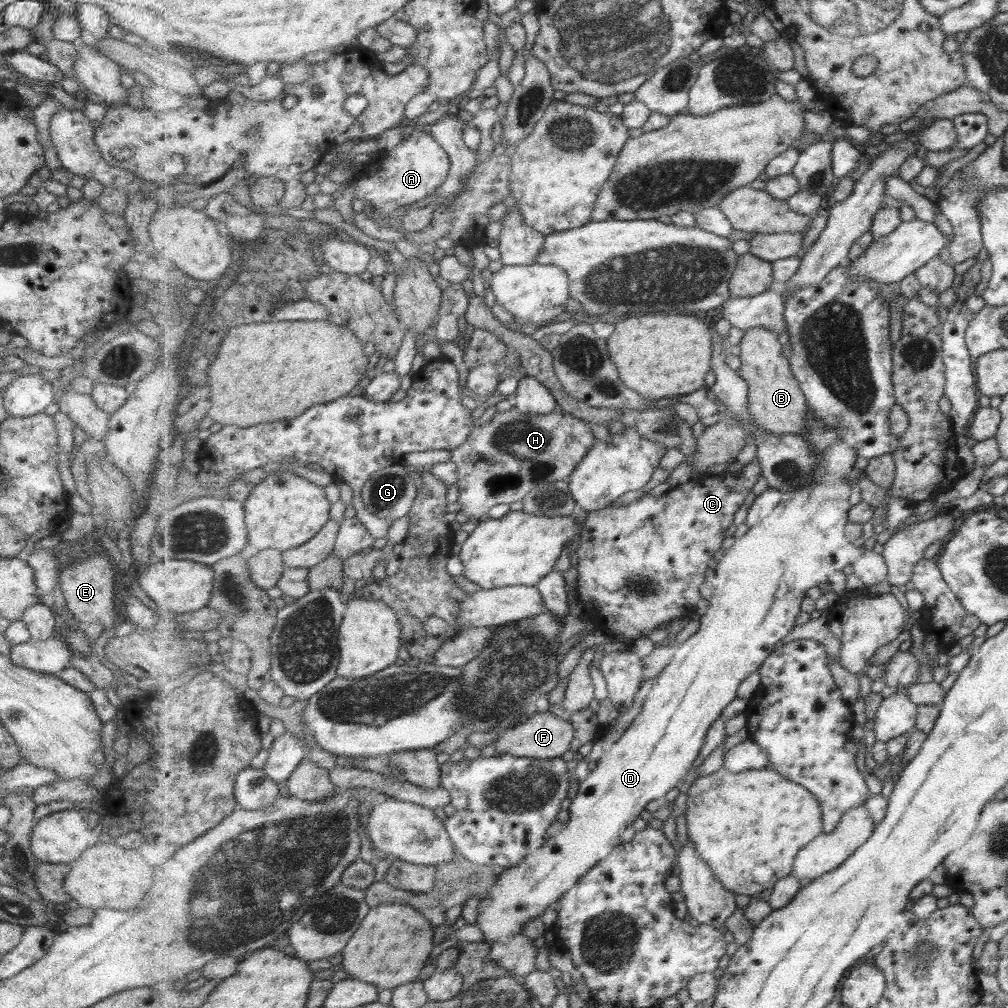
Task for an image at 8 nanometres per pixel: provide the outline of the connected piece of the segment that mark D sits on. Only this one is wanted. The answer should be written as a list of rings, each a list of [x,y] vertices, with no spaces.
[[[815,417],[813,422],[810,422],[808,432],[803,435],[805,441],[813,443],[817,453],[819,453],[821,466],[819,470],[816,470],[815,478],[811,482],[811,486],[807,488],[801,488],[796,493],[783,495],[782,501],[779,506],[759,525],[750,527],[747,534],[743,538],[736,540],[736,543],[732,547],[726,547],[725,552],[717,559],[713,569],[715,570],[714,576],[709,579],[710,584],[714,590],[712,597],[704,604],[702,609],[702,616],[699,618],[700,629],[690,636],[684,643],[678,646],[674,657],[671,662],[665,667],[665,670],[658,674],[656,677],[657,682],[653,685],[648,696],[644,700],[642,711],[634,718],[633,722],[626,728],[626,731],[620,736],[620,739],[614,743],[610,750],[602,756],[597,762],[596,767],[590,771],[588,777],[579,782],[578,792],[571,800],[570,807],[568,808],[569,819],[562,824],[562,829],[559,829],[552,837],[547,836],[545,844],[541,848],[535,850],[530,855],[527,855],[522,861],[517,861],[513,866],[504,868],[504,871],[498,877],[496,885],[487,893],[485,898],[481,899],[481,908],[479,908],[479,920],[477,920],[477,926],[484,934],[483,940],[489,944],[495,943],[496,940],[502,940],[504,936],[510,934],[519,934],[521,930],[529,921],[541,917],[543,912],[547,908],[555,909],[559,899],[565,895],[565,893],[571,891],[579,880],[597,864],[600,860],[607,858],[611,852],[615,850],[616,846],[619,846],[621,842],[621,834],[625,830],[626,826],[631,826],[635,822],[635,818],[639,818],[639,814],[645,810],[645,806],[657,798],[663,798],[667,792],[671,792],[673,788],[679,788],[679,782],[687,776],[687,772],[691,770],[695,760],[702,754],[703,745],[706,743],[706,736],[710,728],[715,722],[718,722],[723,714],[723,710],[735,700],[738,696],[738,689],[744,680],[747,680],[751,674],[756,670],[759,670],[763,663],[770,658],[770,654],[779,645],[789,632],[796,627],[796,620],[798,620],[799,614],[802,611],[802,602],[806,598],[807,590],[813,588],[813,586],[819,586],[821,582],[827,582],[829,576],[837,570],[850,571],[855,561],[862,555],[862,551],[858,547],[854,547],[853,543],[847,539],[846,536],[846,524],[850,521],[850,508],[849,496],[851,496],[851,488],[854,485],[847,476],[853,468],[855,468],[855,460],[857,460],[857,452],[851,448],[850,444],[847,444],[841,436],[841,430],[839,428],[831,428]]]

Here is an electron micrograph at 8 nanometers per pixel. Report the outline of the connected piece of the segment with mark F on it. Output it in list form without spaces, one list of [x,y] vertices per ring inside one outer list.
[[[549,711],[533,714],[527,722],[518,724],[517,727],[506,730],[493,745],[496,753],[509,753],[513,756],[531,757],[537,759],[554,759],[563,756],[571,748],[575,740],[576,730],[572,721],[557,717]]]

